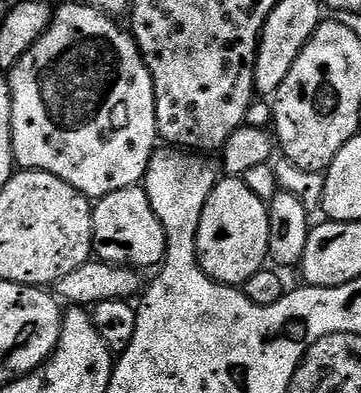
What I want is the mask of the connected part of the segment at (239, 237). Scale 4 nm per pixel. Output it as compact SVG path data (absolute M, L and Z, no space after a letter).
M218 179L207 206L203 206L203 218L199 218L197 235L197 260L201 268L218 284L244 286L247 278L269 260L269 210L266 201L258 198L244 179Z

